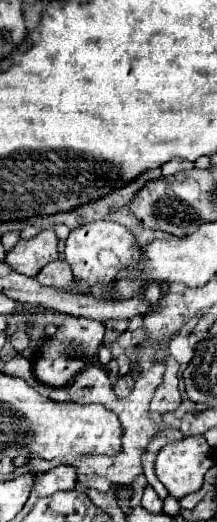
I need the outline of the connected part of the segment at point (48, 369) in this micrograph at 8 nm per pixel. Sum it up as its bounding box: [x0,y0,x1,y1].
[32,317,104,387]

